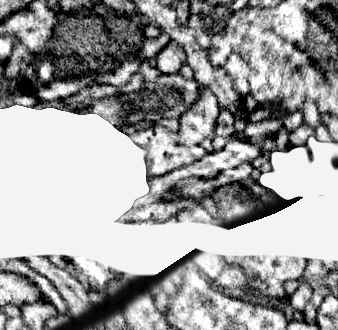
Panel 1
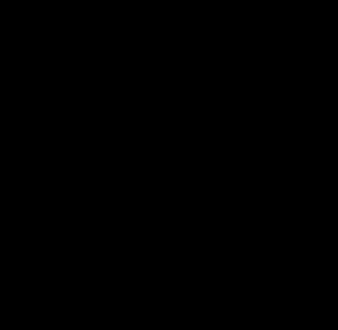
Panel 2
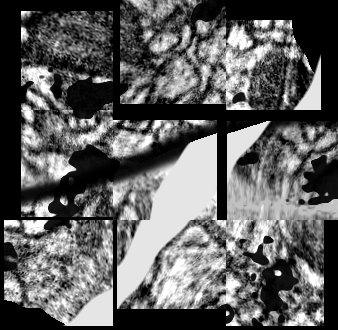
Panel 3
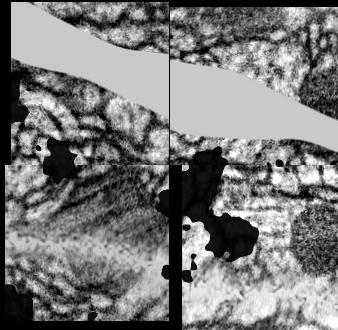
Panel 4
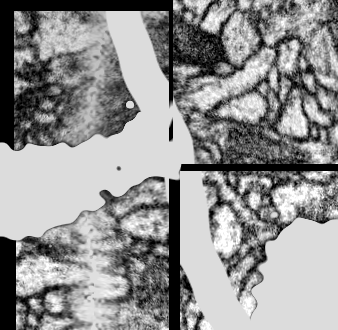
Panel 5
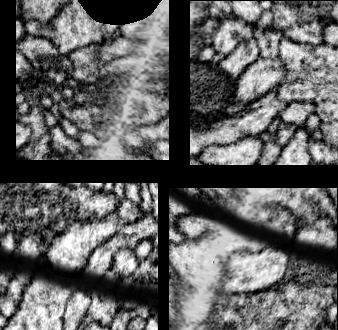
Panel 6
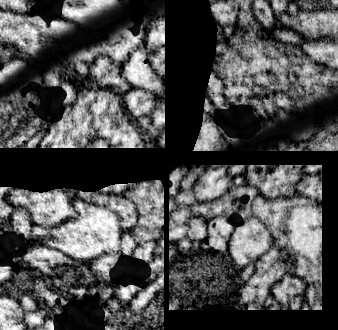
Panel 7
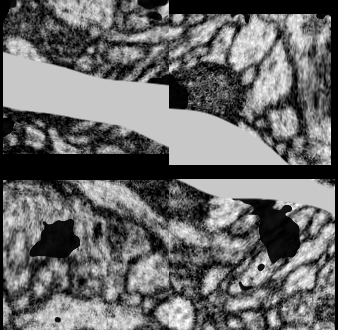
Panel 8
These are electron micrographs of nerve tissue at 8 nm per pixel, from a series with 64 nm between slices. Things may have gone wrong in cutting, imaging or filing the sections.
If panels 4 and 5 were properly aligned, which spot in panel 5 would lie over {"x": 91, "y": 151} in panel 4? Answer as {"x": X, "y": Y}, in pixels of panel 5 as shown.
{"x": 123, "y": 270}

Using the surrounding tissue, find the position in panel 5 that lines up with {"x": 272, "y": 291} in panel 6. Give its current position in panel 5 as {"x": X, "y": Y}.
{"x": 124, "y": 310}

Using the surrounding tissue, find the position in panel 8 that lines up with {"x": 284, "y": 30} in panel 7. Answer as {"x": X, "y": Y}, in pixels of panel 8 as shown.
{"x": 69, "y": 184}

